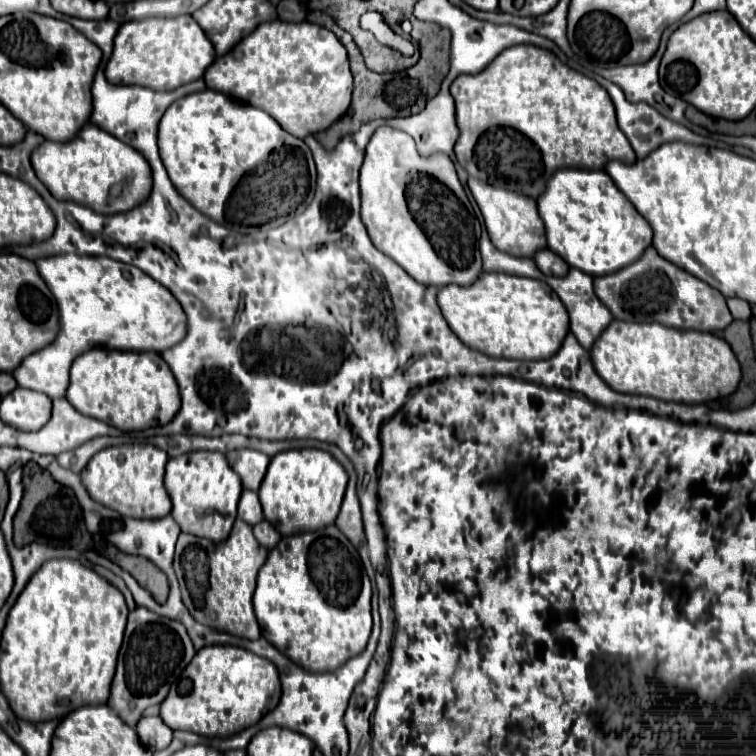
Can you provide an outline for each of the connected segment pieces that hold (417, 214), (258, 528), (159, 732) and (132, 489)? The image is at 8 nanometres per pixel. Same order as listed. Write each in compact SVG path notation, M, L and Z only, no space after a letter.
M378 127L366 147L366 159L360 169L360 193L362 193L362 221L368 229L372 243L390 259L394 259L410 277L424 285L444 287L458 283L462 287L472 285L482 273L482 259L478 251L480 223L474 209L462 191L450 157L436 153L420 157L414 139L392 127Z
M266 519L260 521L258 525L254 525L254 537L256 537L258 543L260 543L262 547L266 547L268 551L274 549L274 545L278 545L278 541L280 541L280 533L278 533Z
M142 717L136 725L140 743L152 751L166 749L172 741L172 729L160 717Z
M118 445L102 449L82 471L82 483L94 501L126 515L142 519L166 517L172 509L170 497L164 489L164 467L168 455L154 445Z

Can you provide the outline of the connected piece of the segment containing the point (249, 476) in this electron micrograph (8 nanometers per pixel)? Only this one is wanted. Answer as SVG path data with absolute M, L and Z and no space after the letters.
M254 449L230 451L226 457L230 461L230 467L242 477L242 487L258 491L264 475L268 471L270 459L264 453L254 451Z

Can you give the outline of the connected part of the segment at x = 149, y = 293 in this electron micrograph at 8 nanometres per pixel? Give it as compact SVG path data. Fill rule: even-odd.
M56 255L36 261L42 279L48 283L60 307L60 333L52 345L26 357L14 371L20 387L40 391L50 399L66 395L70 367L78 353L92 347L154 351L170 349L186 337L186 313L178 299L134 265L110 257Z

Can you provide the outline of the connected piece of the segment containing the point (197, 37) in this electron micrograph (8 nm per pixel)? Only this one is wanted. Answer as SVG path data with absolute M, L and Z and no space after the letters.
M190 15L180 17L154 17L154 19L142 19L142 21L128 21L120 25L116 37L114 37L114 53L106 65L106 79L110 83L118 85L140 85L150 87L154 91L172 91L184 83L196 81L204 75L204 71L214 63L216 53L204 31L198 27L198 23Z

